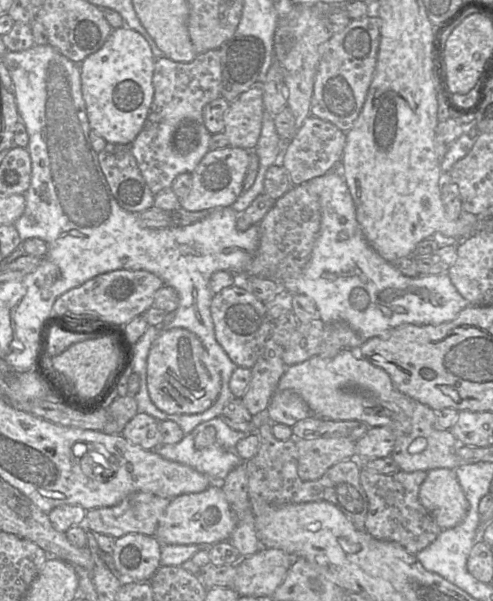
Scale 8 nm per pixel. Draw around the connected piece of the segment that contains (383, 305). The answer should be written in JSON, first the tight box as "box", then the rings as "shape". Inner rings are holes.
{"box":[281,166,470,349],"shape":[[[337,166],[335,169],[330,170],[326,174],[313,178],[306,183],[314,193],[317,194],[321,206],[321,222],[320,222],[320,230],[316,241],[314,243],[314,247],[312,250],[310,261],[308,262],[303,273],[290,281],[285,281],[281,285],[283,290],[290,292],[291,294],[300,294],[306,295],[311,298],[318,309],[318,317],[326,324],[332,323],[335,321],[345,321],[348,323],[352,330],[352,335],[349,341],[349,348],[346,349],[359,349],[359,347],[365,343],[368,339],[377,336],[383,336],[389,333],[394,328],[402,325],[402,324],[415,324],[415,325],[439,325],[441,323],[446,323],[454,320],[458,314],[466,307],[470,306],[470,303],[458,292],[456,287],[450,280],[448,273],[441,273],[439,275],[427,275],[427,276],[418,276],[415,278],[405,276],[399,270],[397,270],[390,262],[386,261],[383,257],[381,257],[367,242],[365,236],[362,232],[362,229],[356,218],[356,207],[352,196],[349,192],[348,186],[341,175],[340,167]]]}

